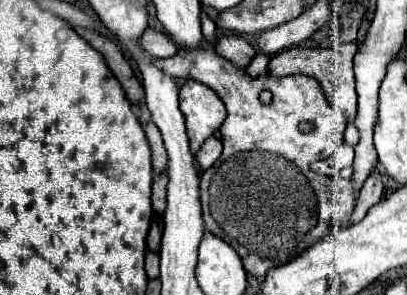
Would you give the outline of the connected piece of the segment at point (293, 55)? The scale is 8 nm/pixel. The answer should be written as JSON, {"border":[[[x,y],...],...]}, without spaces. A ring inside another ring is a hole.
{"border":[[[345,44],[345,52],[335,52],[333,48],[289,48],[275,56],[269,62],[271,76],[289,76],[289,74],[307,74],[317,78],[323,86],[323,92],[331,104],[331,108],[345,114],[345,118],[355,118],[357,112],[357,94],[355,94],[355,76],[353,76],[353,56],[357,46]]]}

